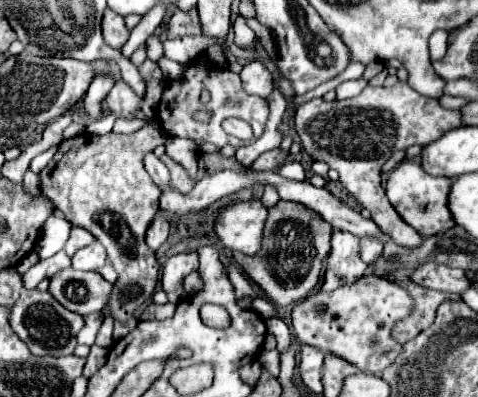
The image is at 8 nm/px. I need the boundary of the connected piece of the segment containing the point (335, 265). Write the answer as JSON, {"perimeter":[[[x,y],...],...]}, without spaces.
{"perimeter":[[[333,230],[331,252],[327,258],[327,270],[321,290],[331,292],[335,286],[351,284],[361,278],[367,270],[367,264],[359,256],[359,236],[347,234],[343,230]]]}

